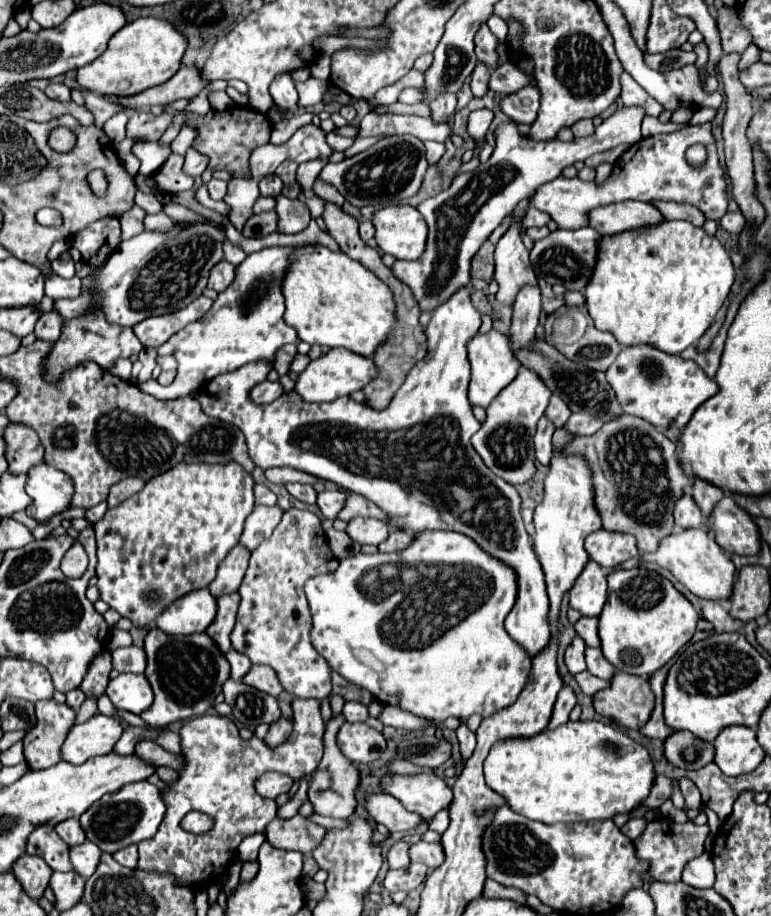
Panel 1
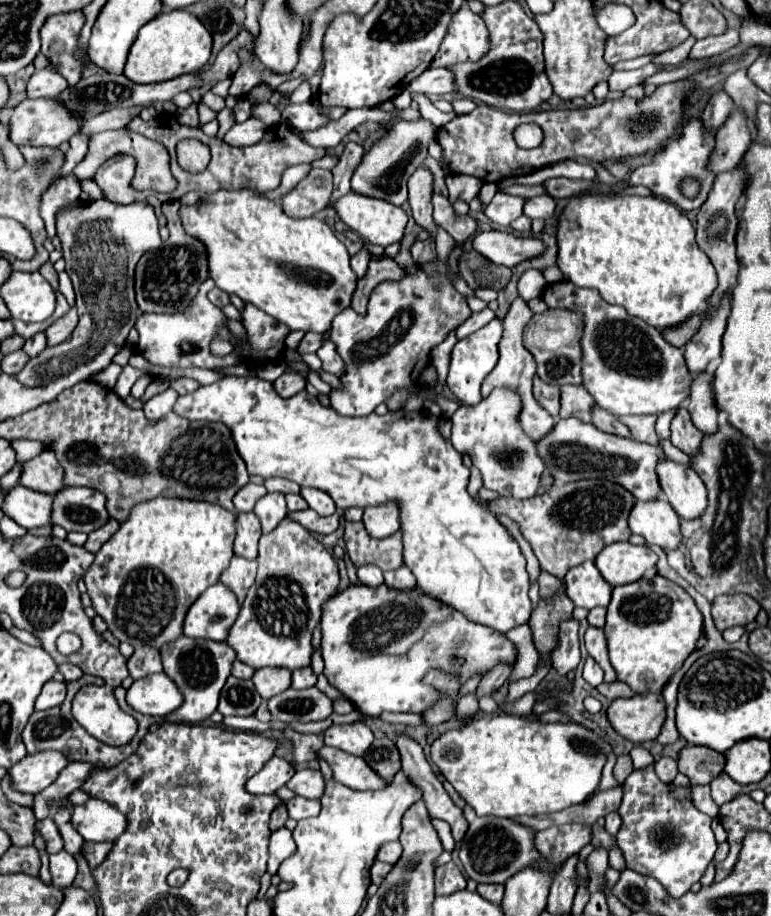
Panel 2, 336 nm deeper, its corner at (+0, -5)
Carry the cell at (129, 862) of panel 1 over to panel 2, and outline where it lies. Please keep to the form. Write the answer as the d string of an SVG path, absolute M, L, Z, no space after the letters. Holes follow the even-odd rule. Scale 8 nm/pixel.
M85 842L83 848L81 848L81 854L83 854L83 858L89 862L91 868L97 868L97 866L105 860L107 850L111 850L111 842L99 842L99 844Z

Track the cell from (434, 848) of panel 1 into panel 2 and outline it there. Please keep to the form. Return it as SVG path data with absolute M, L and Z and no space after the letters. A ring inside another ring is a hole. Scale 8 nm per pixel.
M387 842L379 848L377 852L377 860L383 860L383 862L389 862L389 864L395 864L395 860L399 860L403 848L399 842Z

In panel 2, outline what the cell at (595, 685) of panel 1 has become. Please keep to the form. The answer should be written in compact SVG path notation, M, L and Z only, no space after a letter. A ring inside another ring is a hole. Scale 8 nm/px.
M613 682L613 684L601 684L597 686L597 690L607 698L607 700L615 700L615 698L631 698L635 696L635 692L623 684L623 682Z

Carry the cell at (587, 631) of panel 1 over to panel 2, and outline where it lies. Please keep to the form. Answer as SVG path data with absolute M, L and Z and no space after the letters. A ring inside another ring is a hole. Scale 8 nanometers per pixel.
M591 608L587 622L595 628L603 628L605 626L605 608Z

